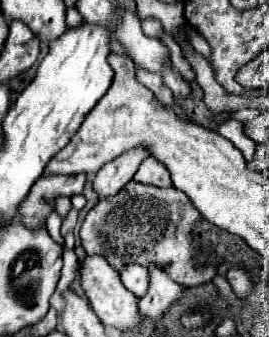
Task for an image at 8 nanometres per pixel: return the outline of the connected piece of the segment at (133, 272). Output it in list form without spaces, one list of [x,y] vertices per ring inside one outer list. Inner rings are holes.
[[[128,265],[122,271],[120,279],[122,279],[122,283],[124,283],[124,287],[128,291],[134,291],[136,297],[146,295],[146,287],[148,287],[150,279],[148,279],[148,271],[144,267],[140,267],[140,265]]]

